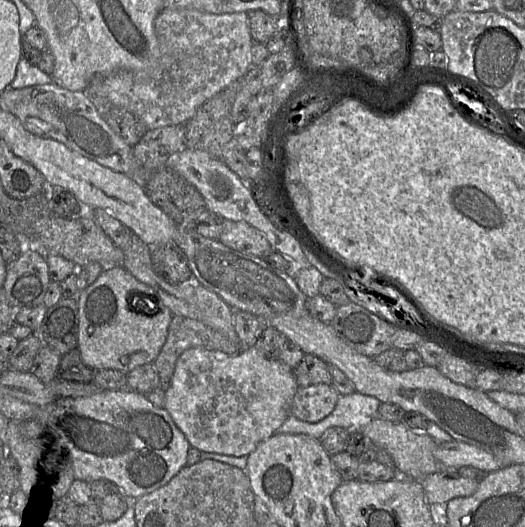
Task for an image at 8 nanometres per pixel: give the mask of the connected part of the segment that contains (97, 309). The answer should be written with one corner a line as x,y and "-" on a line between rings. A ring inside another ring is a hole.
116,266
103,269
91,285
78,293
76,300
78,304
78,350
85,366
93,371
118,370
128,375
135,368
144,364
152,364
155,361
166,341
173,314
152,287
137,280
123,266
-
155,300
159,303
159,310
150,308
150,302
153,301
152,303
156,304

